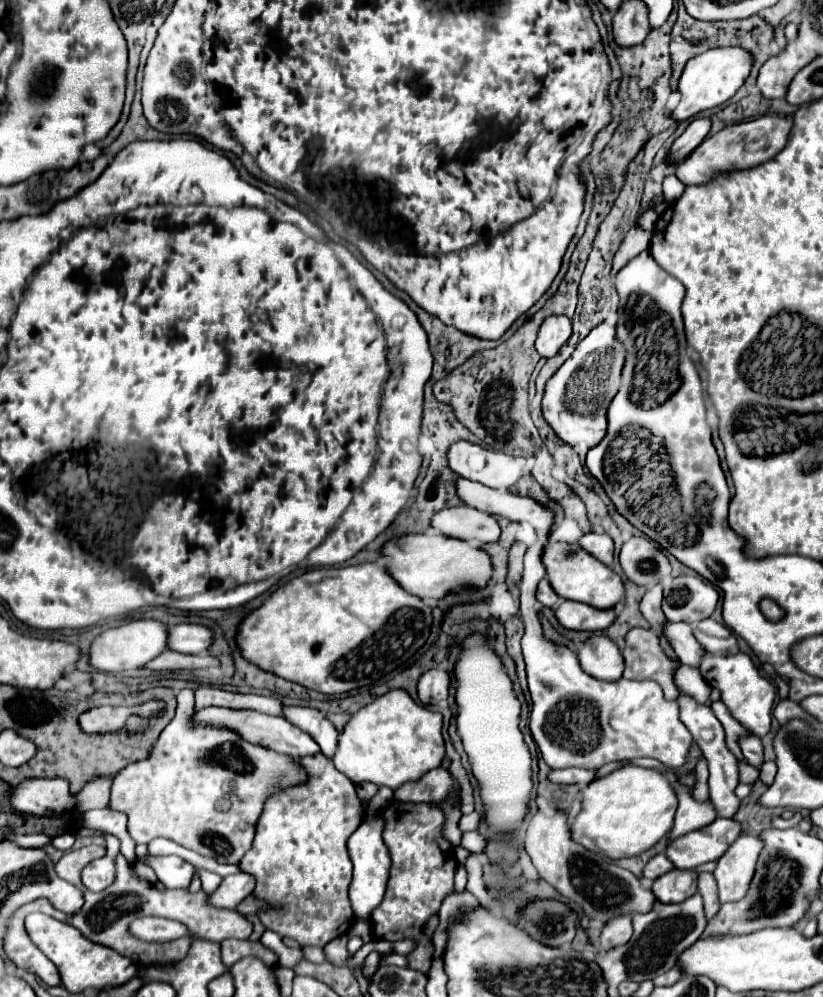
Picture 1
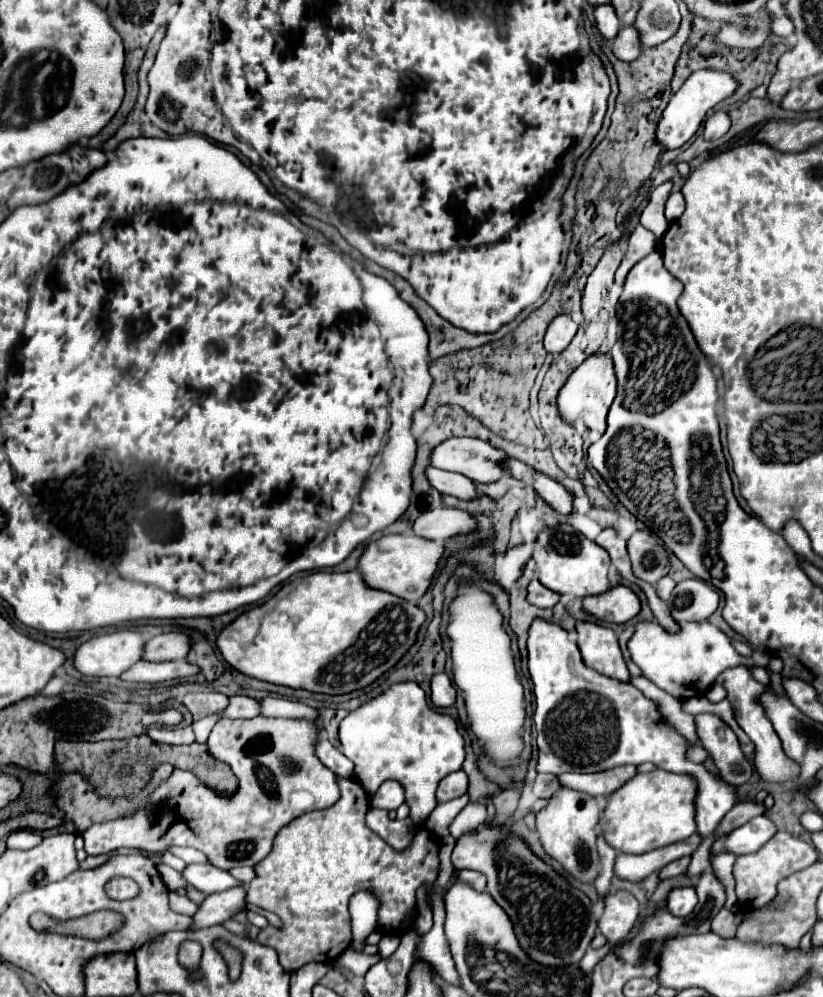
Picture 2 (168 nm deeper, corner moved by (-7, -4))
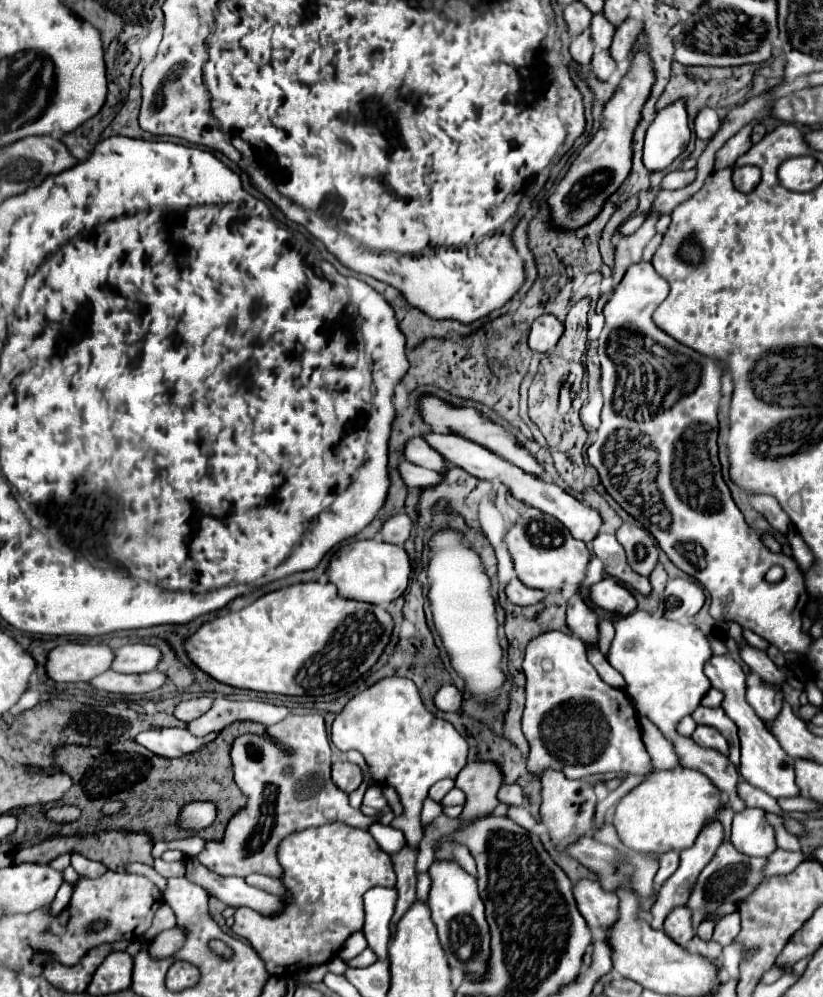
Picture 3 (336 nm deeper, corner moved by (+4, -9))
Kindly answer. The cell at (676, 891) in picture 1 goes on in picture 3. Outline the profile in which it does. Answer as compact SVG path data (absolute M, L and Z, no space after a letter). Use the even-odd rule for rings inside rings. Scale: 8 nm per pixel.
M680 905L680 907L674 907L666 921L664 921L664 931L680 945L686 945L688 939L692 939L694 931L692 931L692 923L690 923L690 911Z

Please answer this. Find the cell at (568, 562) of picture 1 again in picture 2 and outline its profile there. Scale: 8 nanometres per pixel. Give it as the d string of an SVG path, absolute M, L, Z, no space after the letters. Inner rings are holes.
M567 522L545 526L541 530L541 534L535 540L533 560L539 570L539 582L553 592L583 598L583 596L603 594L611 588L607 578L609 564L611 564L609 554Z

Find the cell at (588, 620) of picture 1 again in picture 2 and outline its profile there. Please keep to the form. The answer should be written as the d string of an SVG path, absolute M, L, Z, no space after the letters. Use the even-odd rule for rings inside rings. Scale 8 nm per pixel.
M613 586L613 590L607 590L607 594L583 598L583 608L597 620L625 624L639 614L641 602L631 588Z

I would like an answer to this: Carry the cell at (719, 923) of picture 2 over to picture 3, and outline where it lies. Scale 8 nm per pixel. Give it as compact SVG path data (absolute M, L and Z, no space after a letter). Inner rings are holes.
M694 935L692 941L690 941L690 949L692 949L694 953L700 953L700 955L710 957L710 959L722 959L722 945L716 943L714 939L702 941L698 935Z

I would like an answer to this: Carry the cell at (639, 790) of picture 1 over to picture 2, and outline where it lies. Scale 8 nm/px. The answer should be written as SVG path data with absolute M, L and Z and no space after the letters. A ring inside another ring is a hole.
M667 770L635 774L623 788L609 796L601 822L603 836L617 852L625 854L643 854L685 840L697 832L695 796L697 782L691 774L675 774Z

